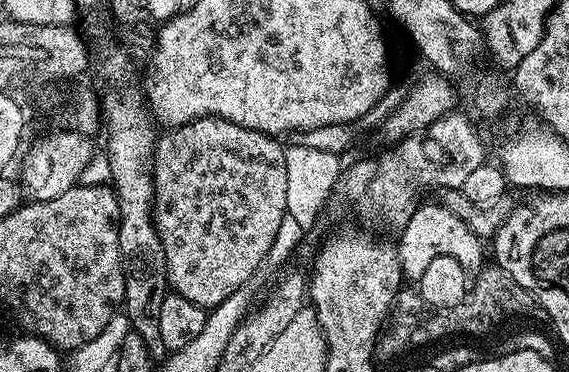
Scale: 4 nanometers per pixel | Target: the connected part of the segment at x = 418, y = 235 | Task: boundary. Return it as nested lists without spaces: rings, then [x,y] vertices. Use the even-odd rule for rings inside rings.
[[[441,203],[434,205],[419,204],[417,211],[408,219],[405,229],[401,230],[397,238],[398,258],[402,264],[403,278],[419,279],[424,275],[428,268],[428,263],[437,256],[451,256],[456,259],[467,271],[478,271],[482,269],[484,260],[482,260],[483,238],[475,235],[468,226],[452,211],[448,211]]]

